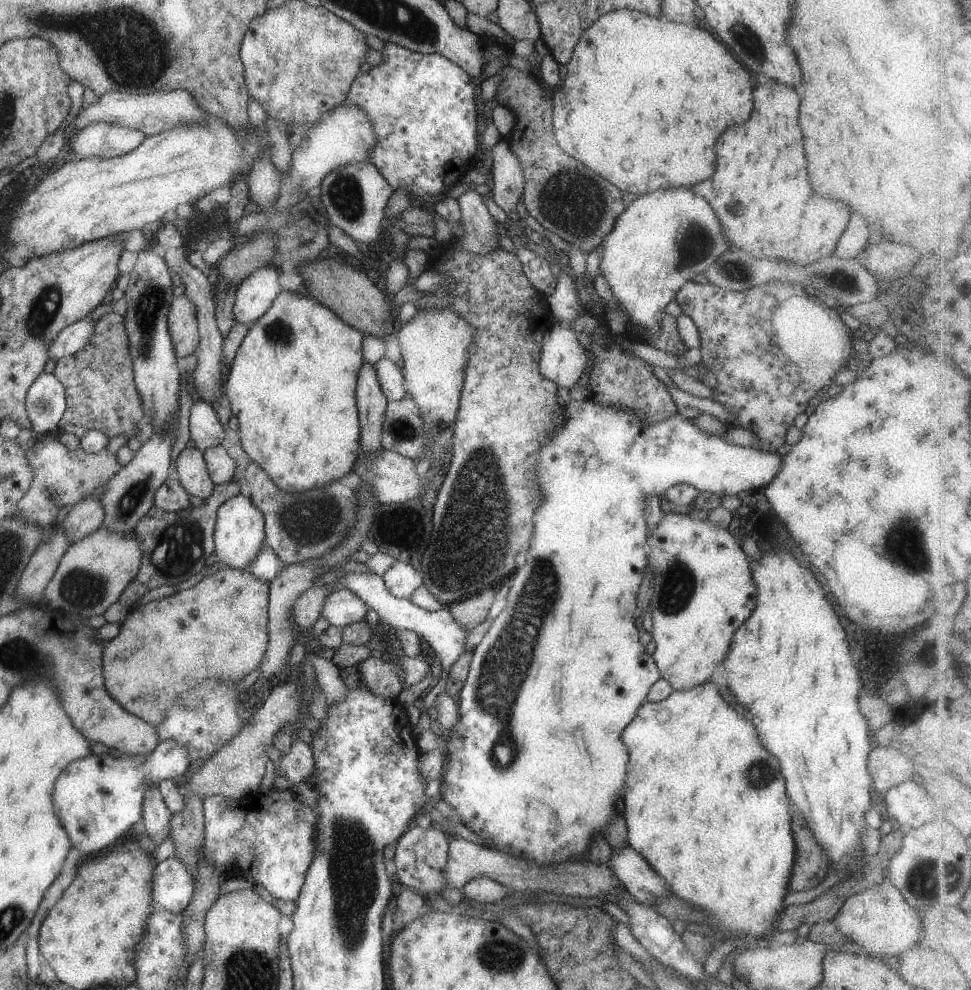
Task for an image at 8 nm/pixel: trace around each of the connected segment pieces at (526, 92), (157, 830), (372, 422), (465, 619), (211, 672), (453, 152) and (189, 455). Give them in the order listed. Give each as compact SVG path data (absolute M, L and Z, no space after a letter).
M514 67L502 69L498 74L503 73L504 80L498 86L496 99L506 105L517 120L508 136L508 144L523 168L523 194L530 215L546 231L589 254L601 246L601 242L614 228L616 219L626 210L622 201L623 192L560 148L552 126L552 98L544 96L536 76Z
M158 784L145 790L142 820L149 836L165 838L170 831L171 812L160 794Z
M365 361L359 370L358 378L356 401L360 414L360 424L362 424L360 432L361 452L376 454L382 449L380 434L382 434L382 422L384 422L384 412L386 412L388 401L382 393L372 364Z
M491 585L477 594L449 606L452 616L458 620L464 630L473 630L488 617L495 600L496 592L494 590L496 590L496 586Z
M220 568L195 585L186 585L175 594L155 599L129 610L120 623L118 636L103 646L105 687L126 712L156 726L183 693L199 685L204 678L220 678L237 684L258 668L268 650L268 608L270 586L248 570Z
M386 43L380 52L384 59L369 72L358 74L345 102L359 106L372 123L377 139L375 147L367 152L370 162L393 189L406 189L412 194L412 203L422 204L421 196L446 195L479 157L477 82L458 64L438 53L417 53L394 43Z
M185 447L176 458L180 484L192 496L206 500L212 496L215 485L204 460L203 452L195 447Z

